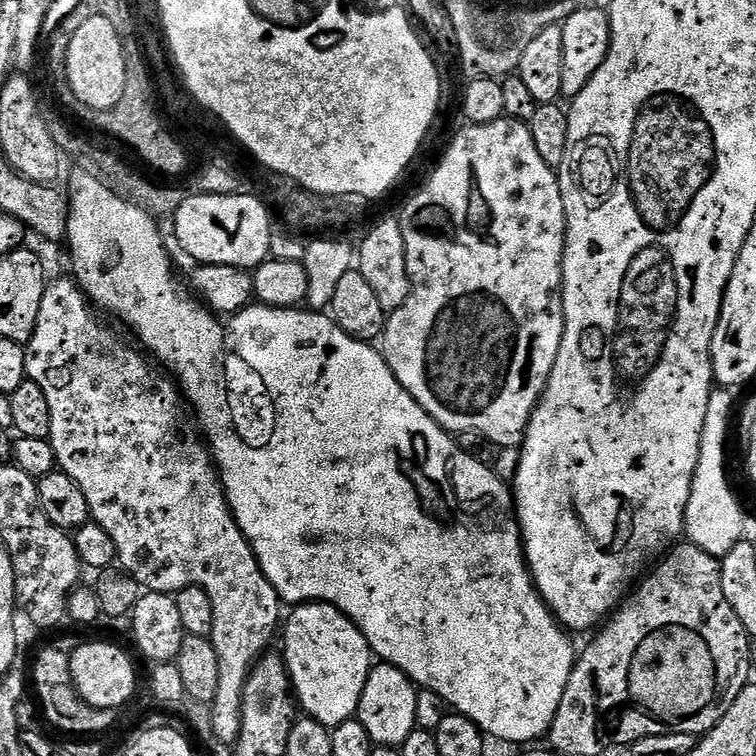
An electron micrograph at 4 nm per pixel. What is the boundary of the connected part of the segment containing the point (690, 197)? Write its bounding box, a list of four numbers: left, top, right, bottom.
[624,88,720,236]

